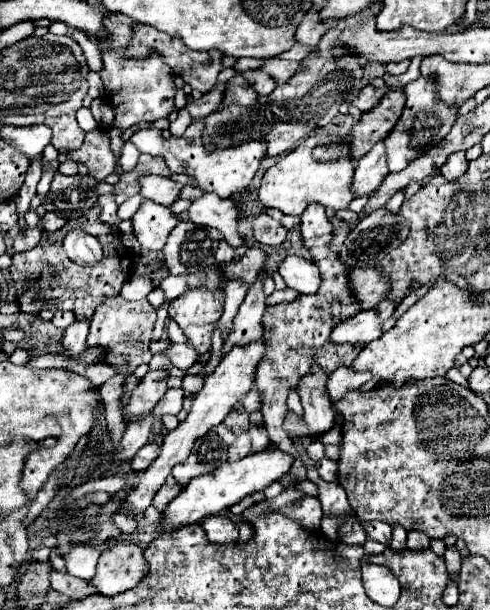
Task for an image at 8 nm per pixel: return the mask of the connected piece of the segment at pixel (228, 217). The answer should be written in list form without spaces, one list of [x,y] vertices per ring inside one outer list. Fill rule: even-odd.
[[[205,193],[193,201],[185,217],[197,225],[209,225],[219,229],[223,239],[235,249],[243,241],[237,233],[239,209],[233,199],[219,199],[219,195]]]

